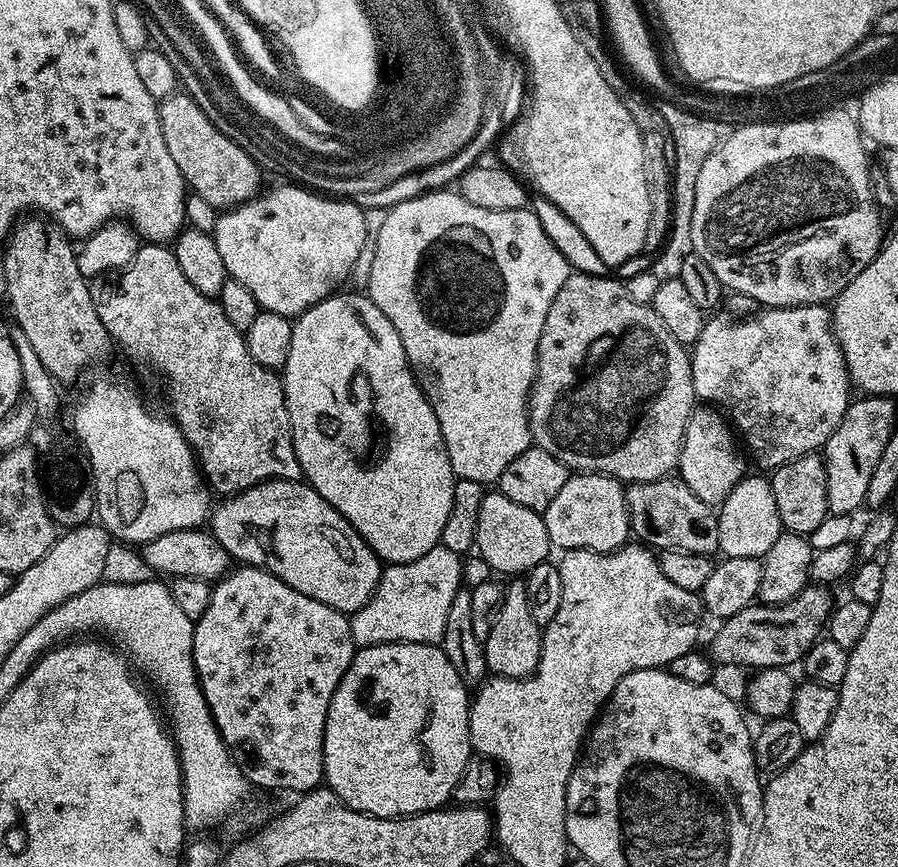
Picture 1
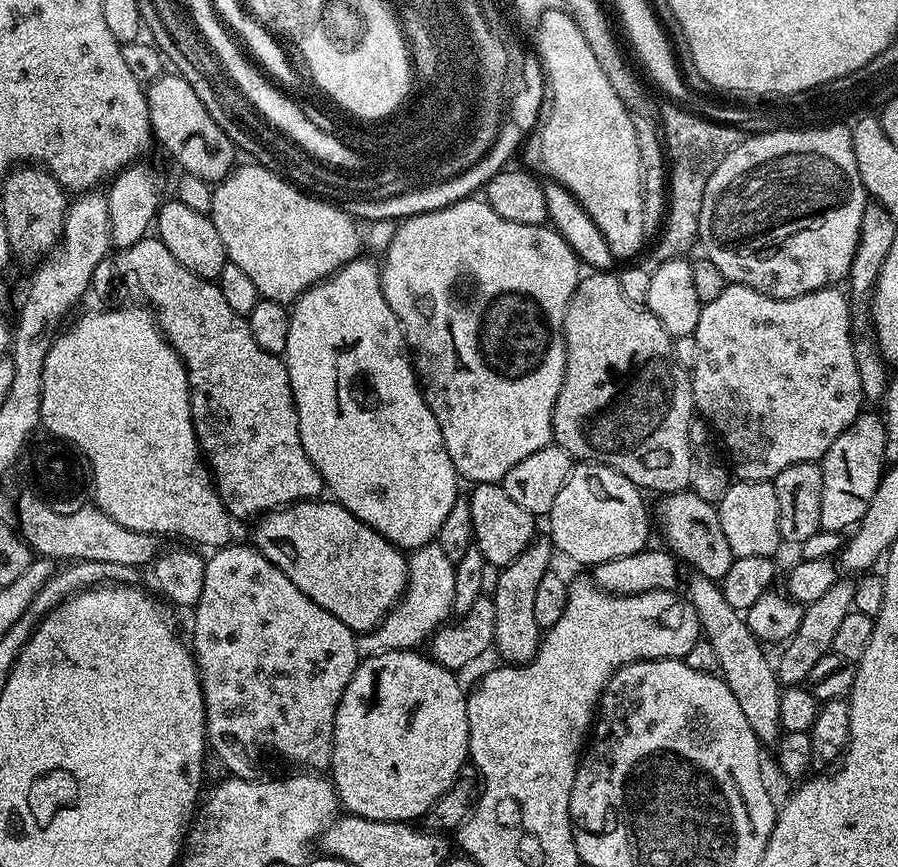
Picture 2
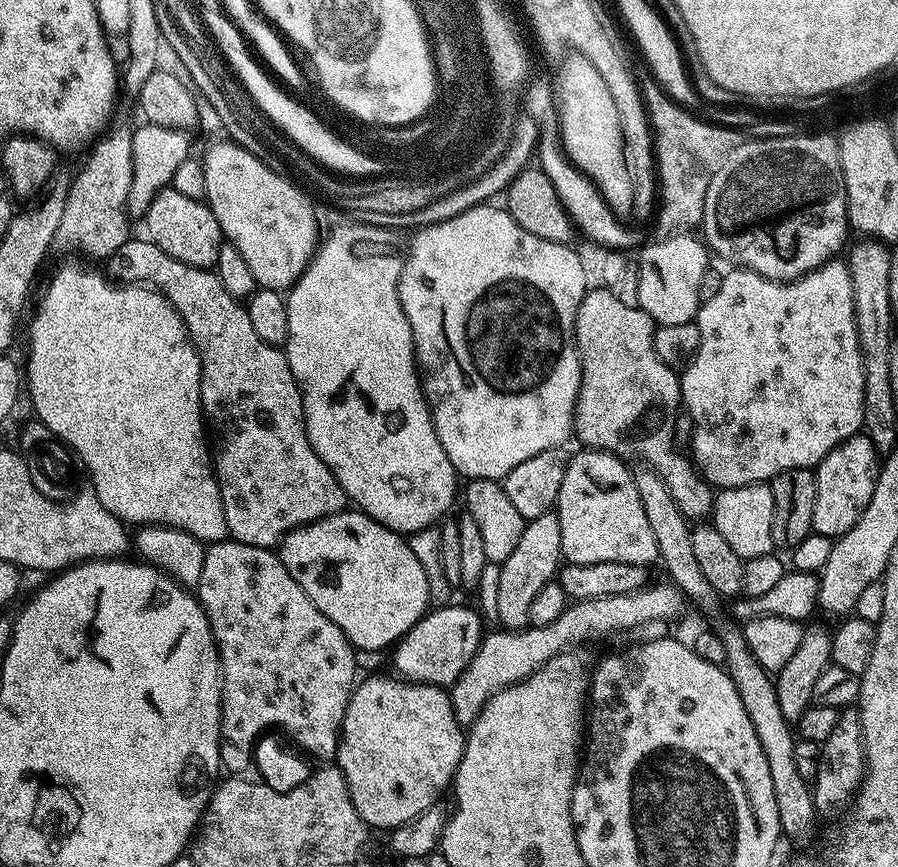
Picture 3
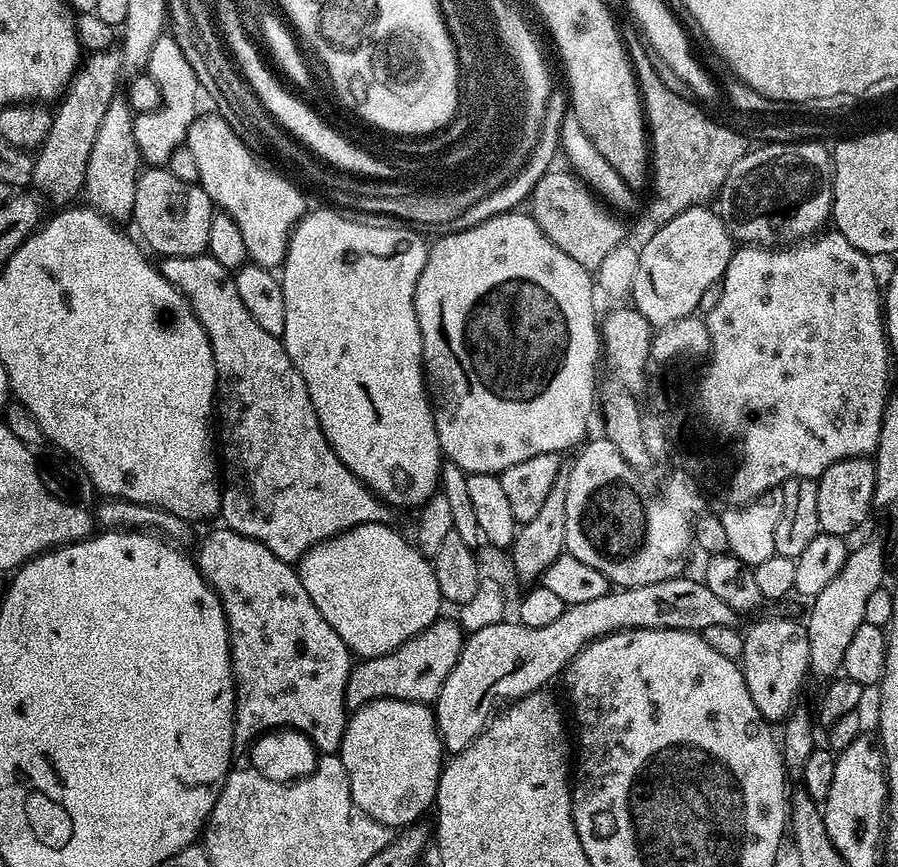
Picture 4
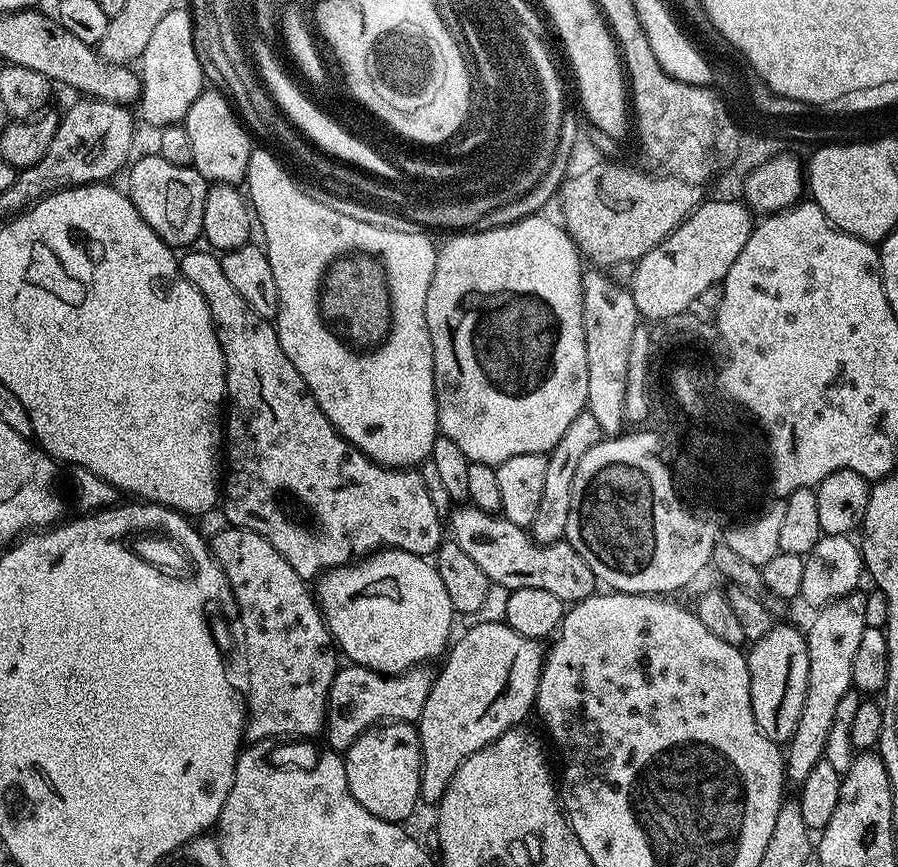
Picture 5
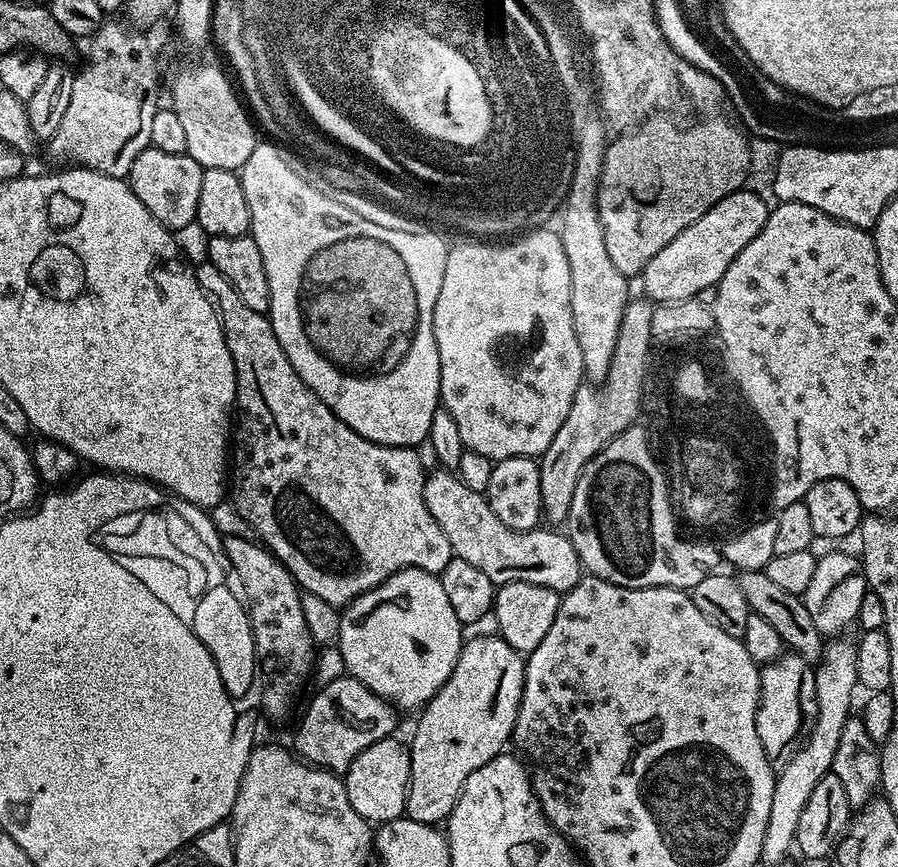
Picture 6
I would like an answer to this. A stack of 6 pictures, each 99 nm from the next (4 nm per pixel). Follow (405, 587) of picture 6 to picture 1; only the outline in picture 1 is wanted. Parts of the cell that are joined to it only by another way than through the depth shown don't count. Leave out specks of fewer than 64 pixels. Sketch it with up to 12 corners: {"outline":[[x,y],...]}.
{"outline":[[303,479],[219,502],[233,561],[345,614],[381,560]]}

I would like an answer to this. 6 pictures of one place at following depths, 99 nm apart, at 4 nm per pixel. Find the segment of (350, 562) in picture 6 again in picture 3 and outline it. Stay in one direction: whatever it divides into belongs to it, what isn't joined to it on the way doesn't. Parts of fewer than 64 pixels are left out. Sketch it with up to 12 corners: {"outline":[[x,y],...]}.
{"outline":[[147,238],[106,266],[178,310],[229,537],[345,511],[277,345]]}

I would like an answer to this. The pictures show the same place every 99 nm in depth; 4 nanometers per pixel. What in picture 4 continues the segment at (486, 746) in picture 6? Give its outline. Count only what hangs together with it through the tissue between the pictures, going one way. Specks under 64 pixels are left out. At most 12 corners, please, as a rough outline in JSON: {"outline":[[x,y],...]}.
{"outline":[[688,574],[467,633],[434,702],[444,751],[599,636],[742,620]]}

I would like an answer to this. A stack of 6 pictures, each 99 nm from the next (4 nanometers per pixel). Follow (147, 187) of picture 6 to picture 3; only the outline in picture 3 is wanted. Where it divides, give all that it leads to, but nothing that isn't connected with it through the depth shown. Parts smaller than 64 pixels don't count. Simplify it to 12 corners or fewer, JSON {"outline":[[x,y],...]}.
{"outline":[[170,186],[150,202],[147,239],[215,269],[226,242],[205,201]]}

